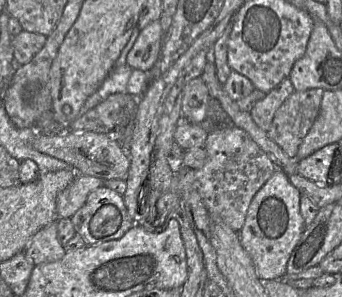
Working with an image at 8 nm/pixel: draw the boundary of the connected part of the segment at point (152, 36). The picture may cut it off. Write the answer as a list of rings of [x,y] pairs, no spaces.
[[[155,20],[149,23],[141,30],[127,55],[126,64],[133,70],[149,72],[160,57],[163,37],[160,21]]]

